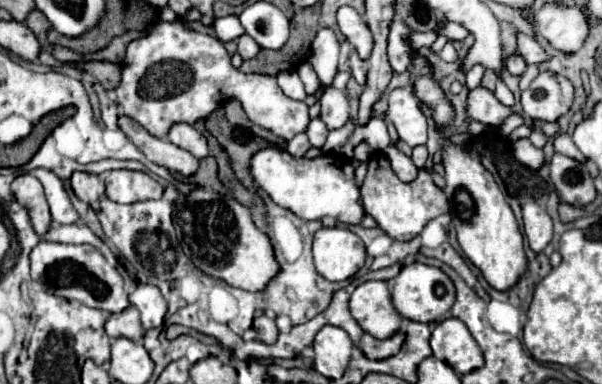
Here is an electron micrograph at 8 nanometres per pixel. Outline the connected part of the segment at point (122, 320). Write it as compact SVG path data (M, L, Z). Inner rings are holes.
M130 305L120 313L112 313L106 321L106 333L110 337L126 337L132 341L140 341L144 337L144 329L138 317L138 309Z

